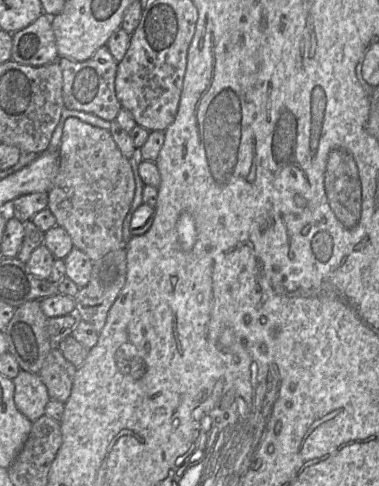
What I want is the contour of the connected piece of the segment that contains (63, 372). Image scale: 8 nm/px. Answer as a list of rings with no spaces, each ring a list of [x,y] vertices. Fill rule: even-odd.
[[[54,346],[47,356],[38,376],[45,384],[52,400],[65,403],[70,396],[76,367]]]

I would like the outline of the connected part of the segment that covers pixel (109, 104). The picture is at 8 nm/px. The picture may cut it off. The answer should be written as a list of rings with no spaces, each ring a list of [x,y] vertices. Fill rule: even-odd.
[[[102,46],[97,49],[85,61],[58,58],[58,63],[62,71],[62,99],[65,108],[91,113],[109,122],[116,119],[121,109],[121,104],[115,92],[118,62],[111,55],[107,46]]]

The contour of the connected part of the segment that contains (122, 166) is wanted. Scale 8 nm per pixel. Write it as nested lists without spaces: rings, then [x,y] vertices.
[[[70,117],[64,123],[64,128],[62,132],[62,138],[60,141],[60,146],[58,148],[58,170],[54,178],[53,184],[48,191],[48,205],[47,208],[52,212],[56,218],[56,226],[64,228],[69,234],[73,247],[83,251],[94,263],[111,251],[125,248],[126,242],[123,237],[123,222],[131,207],[135,193],[135,179],[132,167],[130,165],[129,159],[124,157],[117,147],[114,139],[112,138],[110,131],[105,129],[90,125],[88,123],[82,122],[81,120]]]

